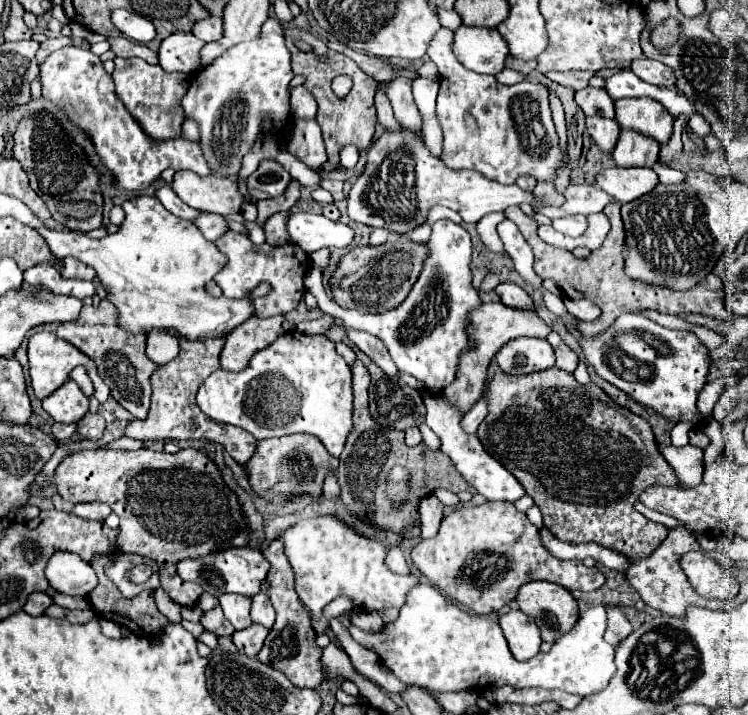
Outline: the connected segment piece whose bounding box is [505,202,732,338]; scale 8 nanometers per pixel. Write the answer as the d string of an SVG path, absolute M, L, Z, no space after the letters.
M609 204L603 214L609 218L611 222L611 230L603 242L601 248L593 250L587 258L575 258L569 250L561 250L561 248L553 248L547 242L544 242L537 236L537 222L523 214L519 206L505 210L507 218L513 220L521 234L525 236L525 240L529 242L529 246L533 248L535 254L535 264L533 270L535 274L545 280L551 278L555 280L555 284L569 296L569 298L587 298L591 302L595 302L603 314L595 322L581 322L579 324L579 332L585 338L595 338L601 332L605 332L609 326L615 324L615 320L625 314L625 312L641 312L641 310L657 310L663 314L673 314L673 316L687 316L687 314L701 314L701 316L709 316L715 320L731 320L732 314L729 310L725 310L723 304L723 282L715 276L709 274L707 278L703 278L695 288L679 292L679 290L671 290L667 286L657 286L657 284L649 284L649 282L641 282L635 278L629 278L623 268L625 268L625 228L623 228L623 220L621 220L621 212L619 212L621 204Z

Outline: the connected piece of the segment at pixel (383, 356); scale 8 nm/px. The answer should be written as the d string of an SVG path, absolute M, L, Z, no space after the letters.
M349 330L347 338L349 338L349 342L355 344L363 354L367 354L387 376L395 376L395 374L397 374L395 362L391 360L391 356L389 356L385 344L383 344L377 336L373 336L373 334L369 334L369 332L361 332L361 330Z

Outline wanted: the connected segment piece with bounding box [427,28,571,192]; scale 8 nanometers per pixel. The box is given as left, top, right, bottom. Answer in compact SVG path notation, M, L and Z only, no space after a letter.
M439 28L435 38L431 40L431 48L427 50L429 58L439 68L439 96L437 96L437 122L443 128L443 154L441 160L455 170L477 170L489 180L497 180L499 184L511 184L519 176L529 174L537 180L553 182L557 192L563 192L569 184L569 168L559 168L561 150L559 138L555 134L555 126L551 120L549 108L549 90L543 84L523 80L515 86L505 86L495 80L495 76L477 74L465 68L451 50L453 32L449 28Z

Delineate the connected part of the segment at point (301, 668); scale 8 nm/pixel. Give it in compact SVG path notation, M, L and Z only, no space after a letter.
M271 540L271 544L263 550L265 558L271 564L271 570L267 574L267 582L269 588L265 590L267 596L273 602L273 608L277 610L277 620L273 624L273 628L269 630L269 636L265 638L263 648L259 650L257 658L277 670L281 670L295 686L299 688L319 688L321 684L321 648L315 644L315 630L311 626L309 620L309 612L305 610L305 606L301 604L297 592L295 592L295 576L291 570L291 564L283 552L283 540Z

